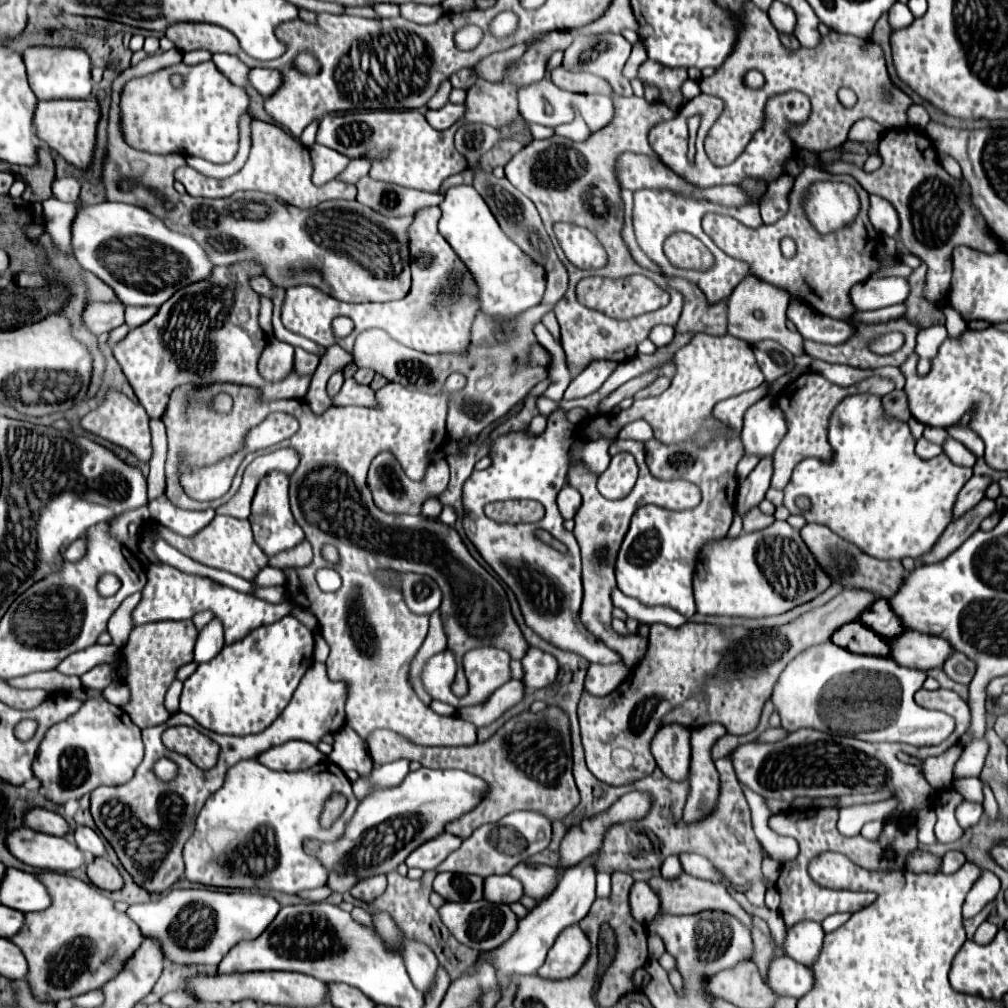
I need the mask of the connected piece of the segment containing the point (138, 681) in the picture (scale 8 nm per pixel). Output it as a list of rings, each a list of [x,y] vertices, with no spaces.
[[[155,621],[147,625],[139,625],[131,631],[129,641],[121,649],[121,659],[129,663],[129,675],[125,675],[125,685],[131,691],[131,697],[121,709],[131,717],[131,721],[145,729],[151,725],[159,725],[167,721],[169,713],[163,707],[163,697],[169,685],[175,679],[175,673],[181,665],[193,661],[193,647],[197,641],[197,629],[193,621]]]

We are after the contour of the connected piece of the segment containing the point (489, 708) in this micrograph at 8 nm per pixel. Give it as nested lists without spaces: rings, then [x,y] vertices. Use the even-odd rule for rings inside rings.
[[[511,679],[503,687],[499,687],[481,707],[463,707],[457,711],[457,715],[465,721],[471,721],[475,727],[491,725],[495,719],[499,719],[509,707],[517,705],[523,699],[523,683],[517,679]]]

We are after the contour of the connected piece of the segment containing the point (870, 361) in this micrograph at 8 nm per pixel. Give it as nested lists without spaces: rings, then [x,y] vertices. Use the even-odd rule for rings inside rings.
[[[903,317],[903,319],[887,321],[887,323],[873,323],[873,325],[859,325],[859,323],[855,323],[855,327],[859,329],[857,335],[853,335],[847,343],[837,345],[837,347],[821,345],[821,343],[813,343],[813,341],[805,341],[805,353],[813,355],[813,357],[817,357],[817,359],[823,359],[823,361],[827,361],[827,363],[843,363],[843,365],[851,365],[851,367],[855,368],[876,369],[879,367],[885,367],[885,365],[897,365],[897,367],[899,367],[901,363],[905,363],[905,359],[907,359],[907,357],[913,353],[913,349],[915,349],[917,327],[915,327],[909,319],[905,319],[905,317]],[[889,329],[903,333],[903,337],[905,337],[903,347],[901,347],[899,351],[895,351],[895,353],[889,353],[889,355],[877,355],[877,353],[873,353],[873,351],[869,349],[871,339],[873,339],[875,335],[879,335],[879,333],[889,331]]]

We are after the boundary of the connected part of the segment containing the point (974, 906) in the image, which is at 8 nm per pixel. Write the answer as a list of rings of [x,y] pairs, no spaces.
[[[983,871],[983,875],[973,885],[963,903],[963,919],[971,919],[973,915],[977,915],[987,903],[991,903],[997,897],[999,889],[999,879],[991,871]]]

